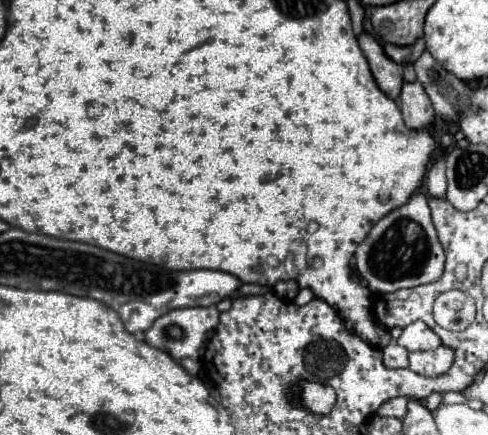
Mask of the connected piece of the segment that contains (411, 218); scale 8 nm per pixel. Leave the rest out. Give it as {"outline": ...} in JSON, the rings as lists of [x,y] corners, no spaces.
{"outline":[[[415,193],[409,203],[377,221],[365,241],[357,247],[355,259],[357,271],[367,281],[367,287],[377,293],[391,293],[403,287],[417,287],[437,281],[443,273],[445,253],[431,221],[427,197],[423,193]]]}

